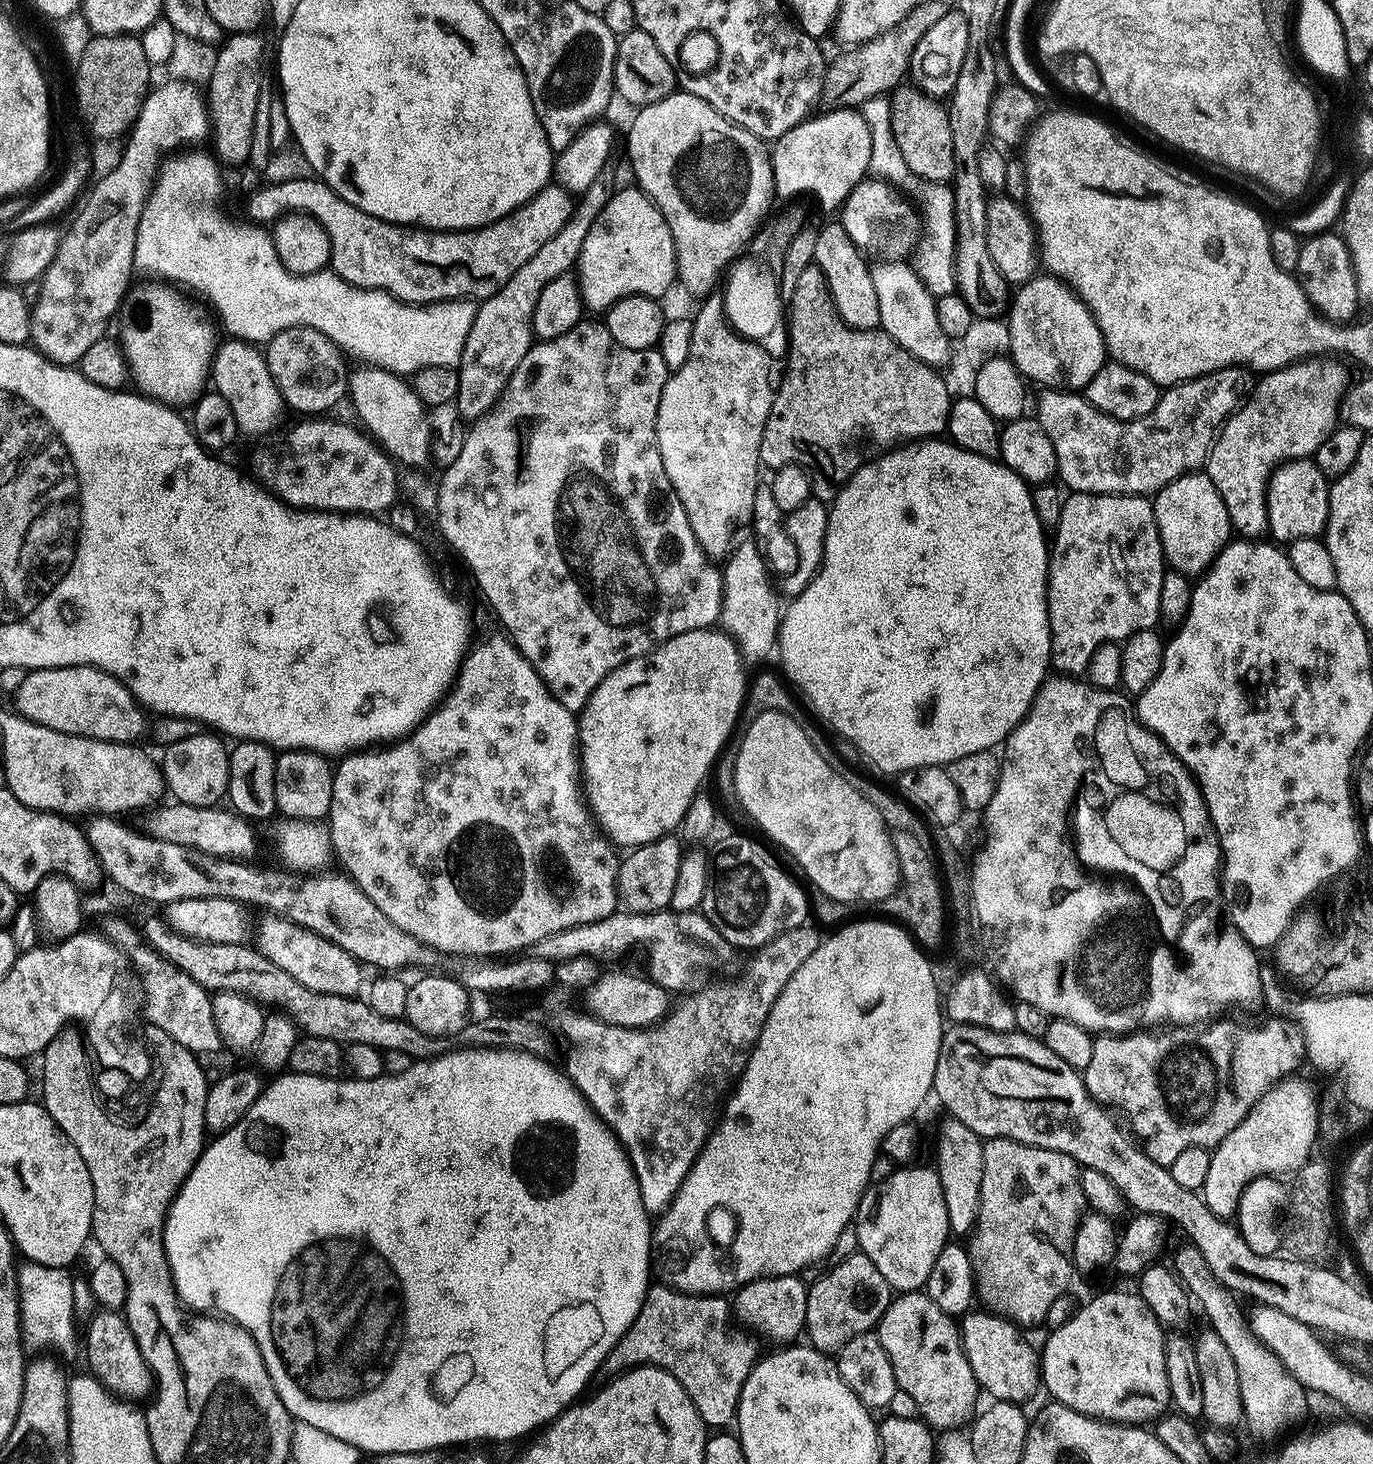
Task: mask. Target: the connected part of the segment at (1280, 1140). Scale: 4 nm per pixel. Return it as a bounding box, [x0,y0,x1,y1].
[1202,1078,1316,1222]

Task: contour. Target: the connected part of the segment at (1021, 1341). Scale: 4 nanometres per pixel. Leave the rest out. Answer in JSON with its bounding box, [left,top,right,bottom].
[959,1310,1042,1405]

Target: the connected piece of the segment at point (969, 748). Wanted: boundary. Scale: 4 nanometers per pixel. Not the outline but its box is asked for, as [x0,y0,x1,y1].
[778,438,1050,774]

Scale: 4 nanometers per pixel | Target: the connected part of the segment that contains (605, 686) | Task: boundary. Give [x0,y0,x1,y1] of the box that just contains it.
[578,626,746,850]

